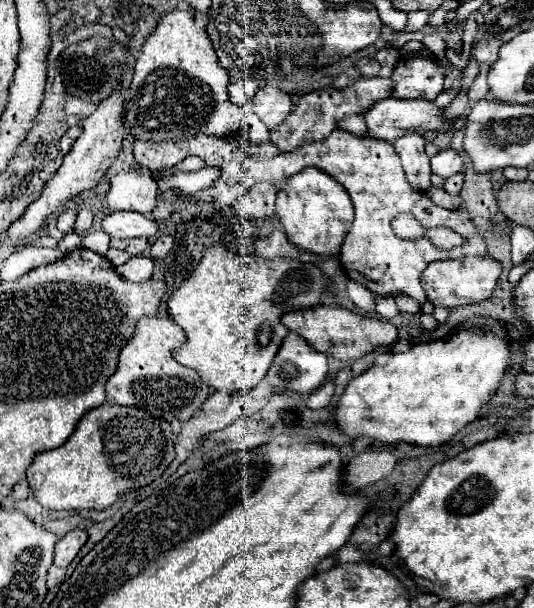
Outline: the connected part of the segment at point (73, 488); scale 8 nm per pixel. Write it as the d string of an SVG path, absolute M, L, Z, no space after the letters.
M102 404L98 408L88 410L72 436L56 450L46 450L36 454L28 468L28 484L34 498L50 510L106 510L110 508L126 490L142 488L154 482L174 460L174 442L172 428L166 420L158 420L146 414L140 408L118 406L118 404Z

